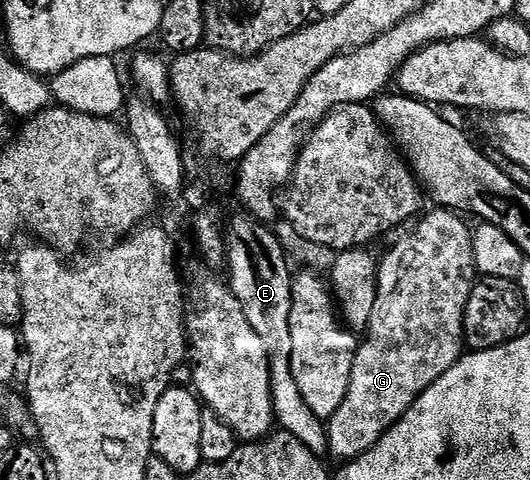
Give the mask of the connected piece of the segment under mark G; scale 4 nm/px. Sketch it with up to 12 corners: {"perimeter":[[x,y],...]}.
{"perimeter":[[459,212],[378,261],[368,338],[327,418],[355,459],[465,352]]}

